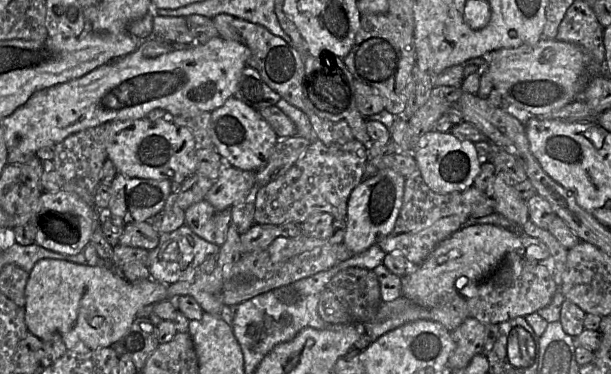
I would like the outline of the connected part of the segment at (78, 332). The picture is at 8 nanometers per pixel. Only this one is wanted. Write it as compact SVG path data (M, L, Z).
M44 258L29 273L25 288L25 323L28 332L39 339L58 333L67 350L88 353L112 347L132 326L137 312L145 305L167 300L167 286L152 279L129 282L116 275L106 264L91 266L66 260Z

